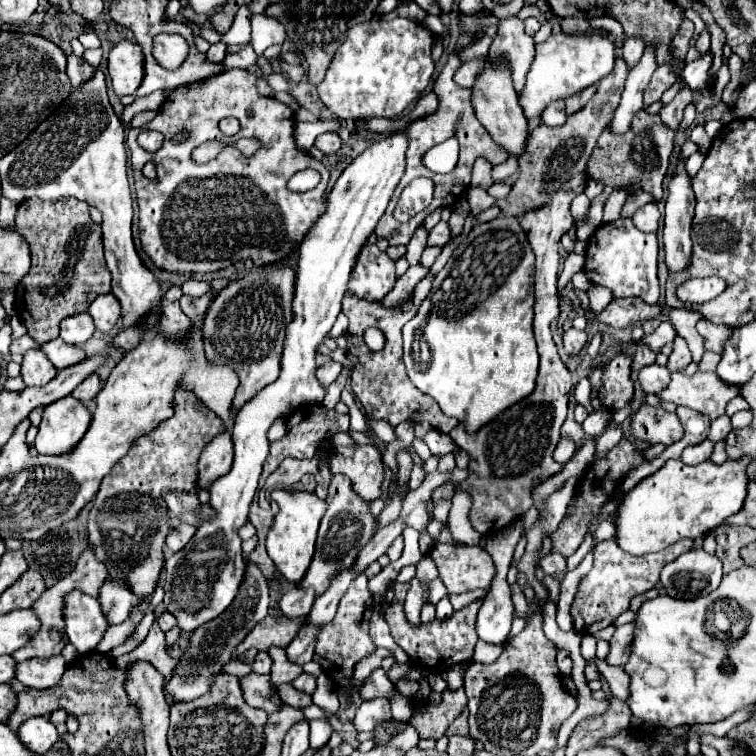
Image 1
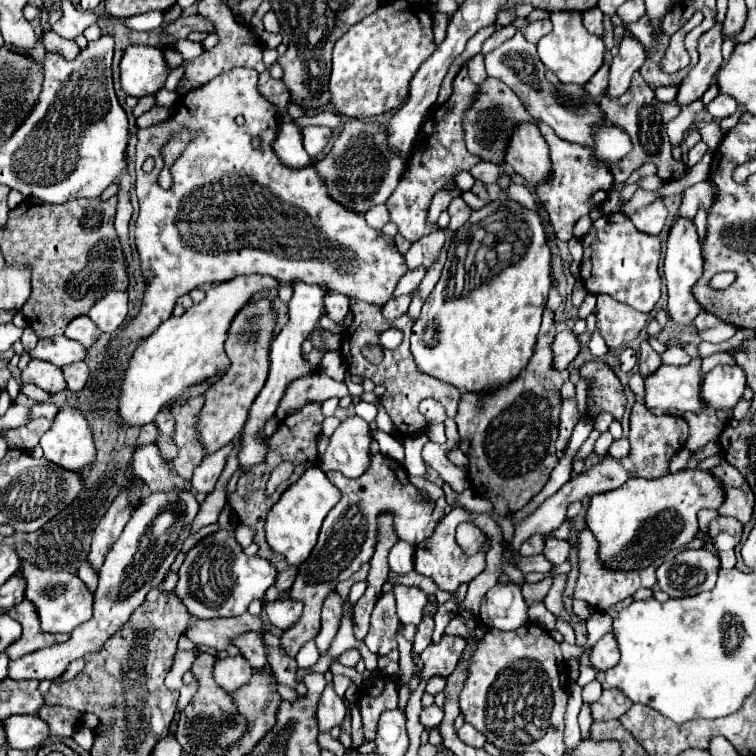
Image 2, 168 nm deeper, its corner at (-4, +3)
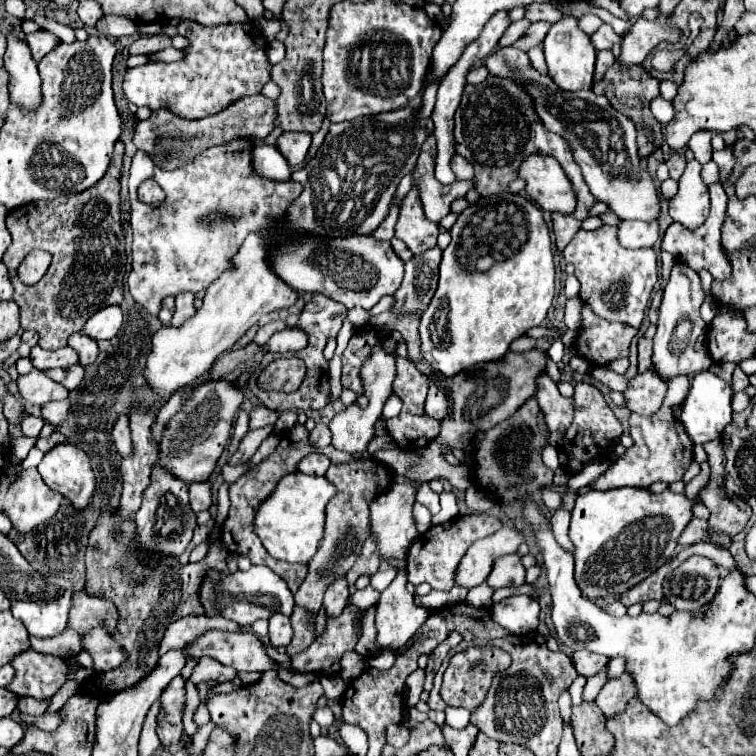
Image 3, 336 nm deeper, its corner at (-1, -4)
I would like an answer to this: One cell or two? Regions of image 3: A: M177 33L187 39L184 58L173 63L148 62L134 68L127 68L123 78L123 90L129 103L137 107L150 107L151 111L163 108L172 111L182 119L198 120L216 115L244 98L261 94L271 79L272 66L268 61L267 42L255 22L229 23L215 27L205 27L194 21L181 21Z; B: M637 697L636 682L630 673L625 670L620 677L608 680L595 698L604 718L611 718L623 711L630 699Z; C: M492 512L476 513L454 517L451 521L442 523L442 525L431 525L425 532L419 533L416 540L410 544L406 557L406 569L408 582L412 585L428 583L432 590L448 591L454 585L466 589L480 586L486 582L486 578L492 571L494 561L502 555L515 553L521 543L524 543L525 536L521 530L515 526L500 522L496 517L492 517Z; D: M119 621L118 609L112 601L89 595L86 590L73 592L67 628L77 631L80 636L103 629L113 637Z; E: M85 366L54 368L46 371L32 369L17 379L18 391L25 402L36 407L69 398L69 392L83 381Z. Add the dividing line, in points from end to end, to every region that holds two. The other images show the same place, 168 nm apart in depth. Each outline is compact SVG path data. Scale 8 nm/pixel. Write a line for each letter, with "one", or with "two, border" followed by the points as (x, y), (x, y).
A: one
B: one
C: two, border (504, 523), (498, 530), (478, 539), (468, 548), (455, 569), (453, 577), (455, 584)
D: one
E: two, border (43, 372), (61, 384), (68, 392)

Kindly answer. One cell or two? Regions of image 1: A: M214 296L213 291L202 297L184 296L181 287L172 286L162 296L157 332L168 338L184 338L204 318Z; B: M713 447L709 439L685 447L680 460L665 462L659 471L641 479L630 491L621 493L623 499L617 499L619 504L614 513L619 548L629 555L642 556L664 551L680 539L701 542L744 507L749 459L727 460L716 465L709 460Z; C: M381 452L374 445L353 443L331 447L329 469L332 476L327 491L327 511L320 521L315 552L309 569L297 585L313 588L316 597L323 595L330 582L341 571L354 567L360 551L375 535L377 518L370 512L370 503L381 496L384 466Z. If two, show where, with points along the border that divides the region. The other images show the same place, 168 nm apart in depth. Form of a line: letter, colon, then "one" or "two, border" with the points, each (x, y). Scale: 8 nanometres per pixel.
A: two, border (183, 296), (179, 300), (180, 309), (195, 324)
B: two, border (679, 460), (690, 465), (708, 460)
C: two, border (332, 474), (344, 474), (350, 481), (352, 488), (369, 503)

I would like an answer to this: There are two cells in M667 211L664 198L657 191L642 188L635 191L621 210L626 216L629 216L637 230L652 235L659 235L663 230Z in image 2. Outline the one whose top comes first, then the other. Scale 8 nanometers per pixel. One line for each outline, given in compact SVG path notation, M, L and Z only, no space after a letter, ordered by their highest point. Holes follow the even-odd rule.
M638 188L635 194L630 198L629 202L623 207L623 212L629 218L635 213L635 210L639 210L642 206L646 206L655 200L664 199L657 191L649 191L642 188Z
M659 199L635 210L630 220L637 230L647 234L659 235L666 224L667 211L664 199Z

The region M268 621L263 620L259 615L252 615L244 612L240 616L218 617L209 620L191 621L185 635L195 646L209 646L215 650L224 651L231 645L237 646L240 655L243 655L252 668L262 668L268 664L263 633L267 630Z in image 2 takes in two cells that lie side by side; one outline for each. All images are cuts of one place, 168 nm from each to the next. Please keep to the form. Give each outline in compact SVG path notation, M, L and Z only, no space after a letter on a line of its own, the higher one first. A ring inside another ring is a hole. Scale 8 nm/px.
M244 612L240 616L218 617L209 620L191 621L185 635L195 646L209 646L215 650L224 651L229 648L238 636L246 632L261 634L267 630L268 621L259 615Z
M246 632L244 636L238 636L232 645L237 646L240 655L243 655L252 668L262 668L268 664L264 636L254 632Z

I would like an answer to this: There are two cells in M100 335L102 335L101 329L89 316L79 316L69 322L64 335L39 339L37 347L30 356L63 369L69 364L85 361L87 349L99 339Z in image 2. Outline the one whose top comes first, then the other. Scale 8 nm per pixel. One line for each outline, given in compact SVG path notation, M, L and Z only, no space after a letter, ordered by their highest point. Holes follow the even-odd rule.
M79 316L71 320L65 329L64 335L80 342L85 349L90 348L99 339L101 329L93 323L89 316Z
M65 335L39 339L37 347L30 353L32 358L45 360L63 369L69 364L85 361L87 349L72 338Z

